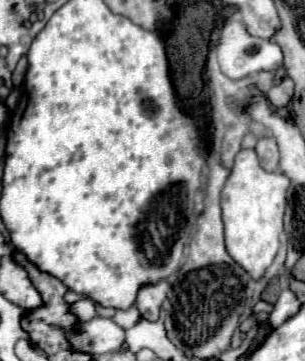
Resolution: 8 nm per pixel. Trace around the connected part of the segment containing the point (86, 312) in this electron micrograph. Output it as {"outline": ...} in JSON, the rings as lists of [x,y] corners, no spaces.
{"outline":[[[79,299],[77,303],[71,305],[69,311],[71,311],[71,313],[77,317],[77,321],[81,321],[81,323],[91,321],[91,319],[97,315],[97,311],[95,311],[95,303],[93,303],[91,299]]]}

